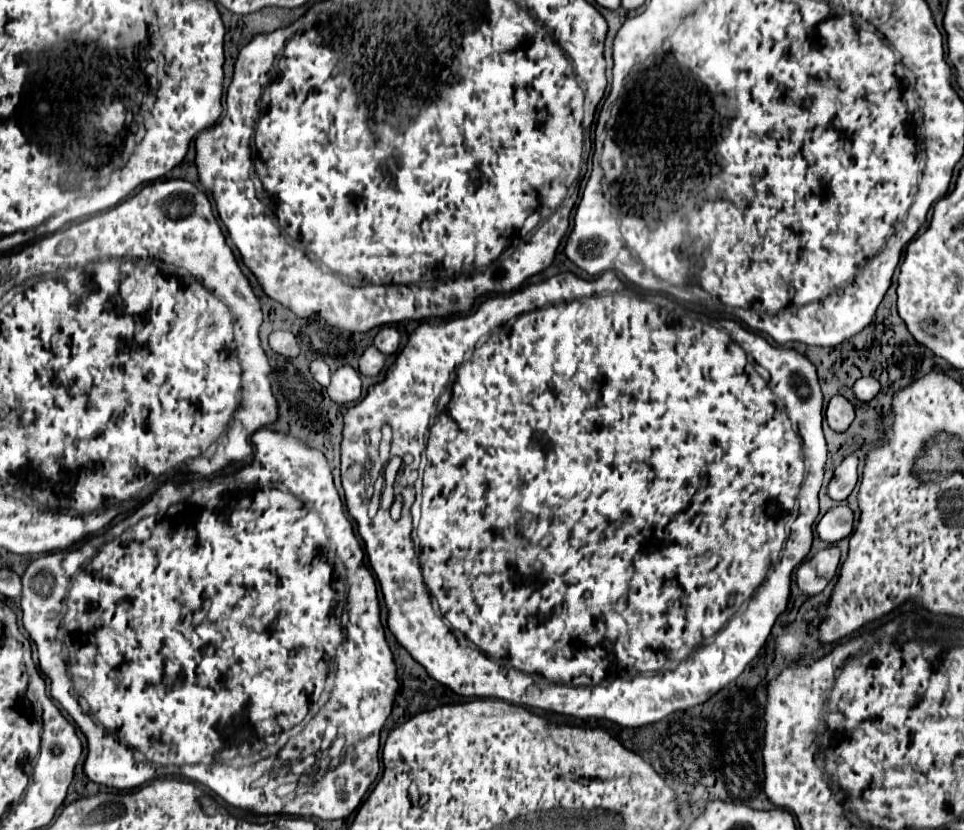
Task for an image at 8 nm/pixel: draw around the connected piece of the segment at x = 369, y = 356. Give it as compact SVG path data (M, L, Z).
M374 345L364 351L360 357L360 373L362 375L378 375L386 365L386 355L380 353Z

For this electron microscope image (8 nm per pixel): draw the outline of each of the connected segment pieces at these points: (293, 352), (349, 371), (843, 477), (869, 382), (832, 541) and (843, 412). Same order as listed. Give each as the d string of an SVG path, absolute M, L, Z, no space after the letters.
M274 331L274 333L270 333L270 347L276 353L280 353L280 355L284 355L288 359L294 359L294 357L300 355L300 345L298 345L296 337L290 331Z
M344 365L338 371L334 371L332 373L332 383L328 385L328 395L336 403L354 403L354 401L358 401L360 395L362 395L360 373L350 365Z
M850 455L836 467L834 477L828 483L828 497L838 503L844 501L852 493L856 481L858 481L858 457Z
M862 377L862 379L858 379L854 383L854 397L858 401L868 403L868 401L872 401L876 397L878 391L880 391L880 385L878 385L878 381L874 377Z
M840 503L840 505L832 507L820 519L820 523L816 527L818 537L828 545L836 545L840 539L844 539L852 533L852 521L854 521L854 515L852 515L850 507Z
M834 395L826 409L826 421L834 431L846 431L854 421L854 405L842 395Z

